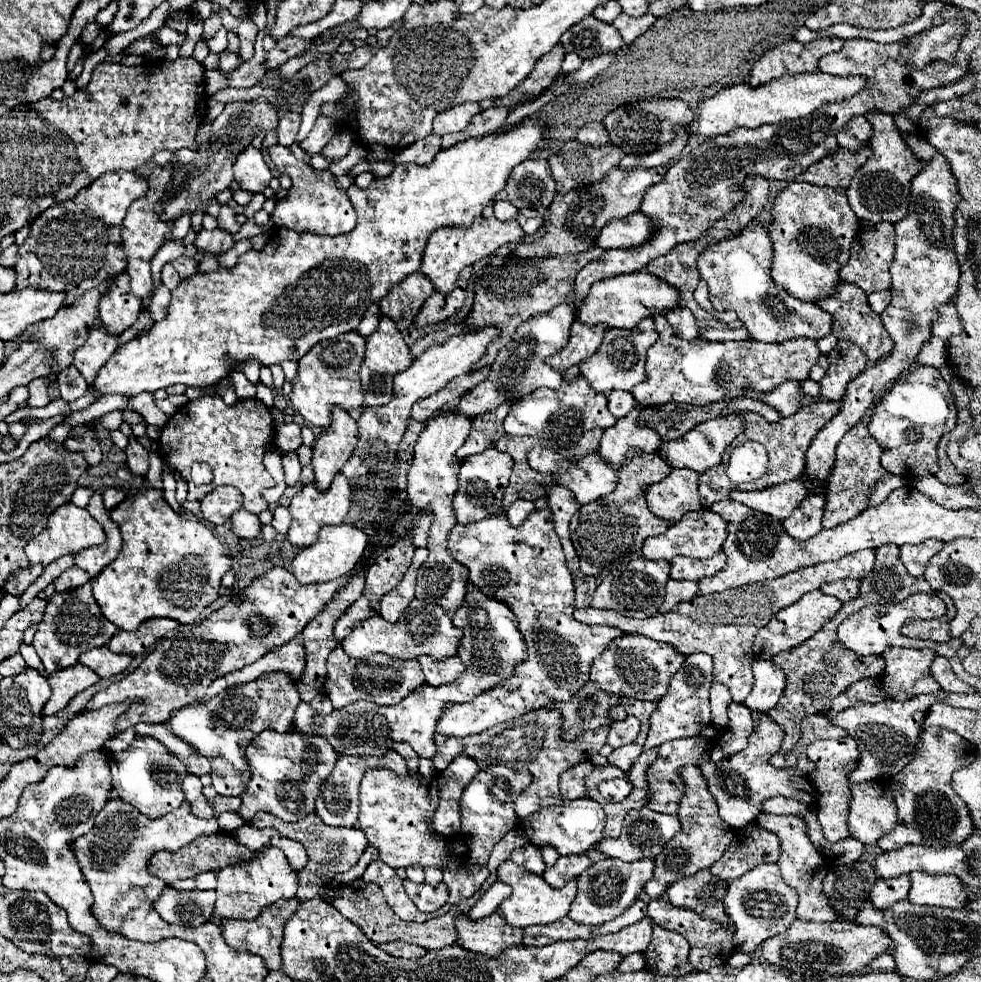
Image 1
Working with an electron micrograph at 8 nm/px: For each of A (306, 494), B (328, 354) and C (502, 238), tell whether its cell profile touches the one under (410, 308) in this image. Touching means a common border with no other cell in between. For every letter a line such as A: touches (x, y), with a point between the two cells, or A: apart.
A: apart
B: apart
C: touches (428, 278)

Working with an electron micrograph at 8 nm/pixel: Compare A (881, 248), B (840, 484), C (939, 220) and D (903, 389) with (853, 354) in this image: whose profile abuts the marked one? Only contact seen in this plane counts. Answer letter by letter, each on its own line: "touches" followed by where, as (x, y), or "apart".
A: apart
B: apart
C: touches (848, 383)
D: apart

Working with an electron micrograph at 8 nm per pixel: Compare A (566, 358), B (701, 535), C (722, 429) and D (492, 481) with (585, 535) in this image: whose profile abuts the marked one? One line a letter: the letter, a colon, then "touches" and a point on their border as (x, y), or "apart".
A: apart
B: touches (651, 536)
C: touches (664, 460)
D: apart

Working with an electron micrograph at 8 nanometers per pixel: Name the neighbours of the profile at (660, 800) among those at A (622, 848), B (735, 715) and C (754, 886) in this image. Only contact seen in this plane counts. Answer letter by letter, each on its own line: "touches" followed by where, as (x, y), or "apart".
A: touches (660, 811)
B: touches (712, 749)
C: apart

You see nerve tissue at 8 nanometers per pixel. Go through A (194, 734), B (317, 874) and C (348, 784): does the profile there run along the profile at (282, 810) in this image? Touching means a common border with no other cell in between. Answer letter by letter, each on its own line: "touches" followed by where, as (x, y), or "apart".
A: touches (248, 745)
B: touches (280, 818)
C: touches (323, 782)

